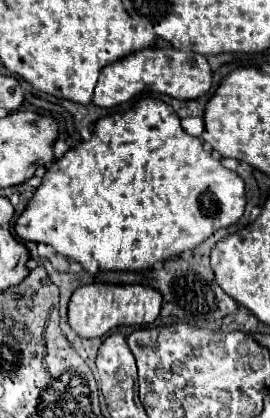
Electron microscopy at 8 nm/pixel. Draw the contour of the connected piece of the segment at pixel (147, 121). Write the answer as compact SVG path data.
M142 98L128 112L100 118L96 122L96 126L94 126L94 132L98 132L98 134L92 134L92 138L88 142L80 142L78 146L70 148L60 160L56 160L48 168L48 172L42 178L42 184L38 186L34 196L30 198L30 202L28 202L26 210L22 212L22 216L16 220L16 234L22 240L50 244L56 252L64 254L68 260L80 262L84 266L84 270L88 270L90 274L98 274L98 272L132 272L132 270L140 272L140 270L152 268L156 262L166 262L166 260L176 258L176 256L180 256L180 254L184 254L188 250L194 250L206 238L210 238L216 230L236 224L240 220L240 216L244 214L244 208L246 208L244 180L236 172L224 168L222 162L218 158L214 158L210 152L206 152L200 138L194 138L188 132L184 132L182 126L180 126L178 114L166 102L162 102L158 98Z

